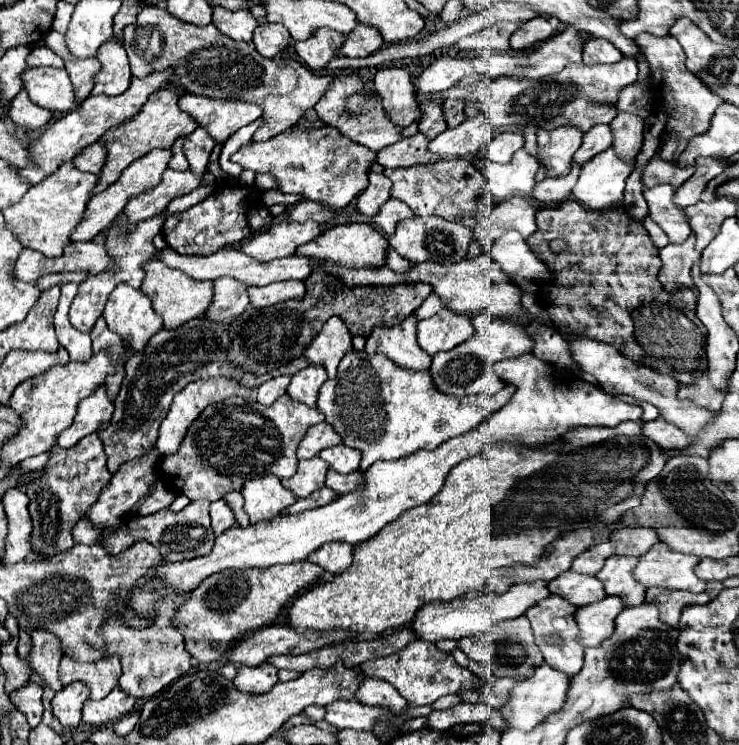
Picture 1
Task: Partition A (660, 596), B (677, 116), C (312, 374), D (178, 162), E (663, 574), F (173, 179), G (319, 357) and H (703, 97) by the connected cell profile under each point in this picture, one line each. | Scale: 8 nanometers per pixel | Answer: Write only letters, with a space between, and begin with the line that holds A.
A
B H
C
D
E
F
G

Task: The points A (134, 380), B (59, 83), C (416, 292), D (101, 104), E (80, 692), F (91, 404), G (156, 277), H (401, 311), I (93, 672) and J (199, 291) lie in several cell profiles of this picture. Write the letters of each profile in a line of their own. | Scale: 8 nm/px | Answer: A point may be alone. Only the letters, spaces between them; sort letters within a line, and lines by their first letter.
A
B
C H
D
E
F
G J
I

